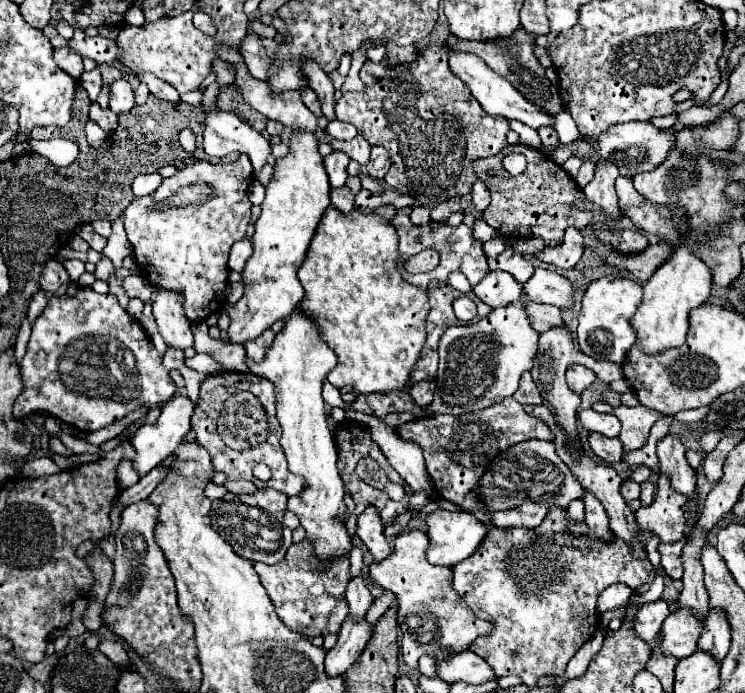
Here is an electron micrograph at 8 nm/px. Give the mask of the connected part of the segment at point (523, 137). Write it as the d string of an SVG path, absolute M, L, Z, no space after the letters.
M509 120L512 130L520 136L520 144L526 144L526 146L532 146L532 148L540 148L540 138L538 138L538 132L530 126L526 126L518 120Z

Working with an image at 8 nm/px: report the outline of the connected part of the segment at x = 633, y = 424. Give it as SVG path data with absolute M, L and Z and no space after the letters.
M640 404L636 408L620 406L620 408L614 408L612 412L622 422L622 432L620 432L618 438L622 440L624 452L642 448L648 442L650 428L654 426L654 422L664 416L660 412L650 410L650 408L642 408Z

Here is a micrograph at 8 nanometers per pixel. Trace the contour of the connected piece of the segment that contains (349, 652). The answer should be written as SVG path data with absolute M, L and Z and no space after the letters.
M348 616L342 624L336 646L326 654L326 672L330 672L330 676L344 674L362 654L366 642L372 636L372 630L374 626L366 618L354 620Z

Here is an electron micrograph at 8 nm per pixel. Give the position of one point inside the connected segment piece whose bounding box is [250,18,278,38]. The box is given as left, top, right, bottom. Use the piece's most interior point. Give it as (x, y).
(265, 30)

